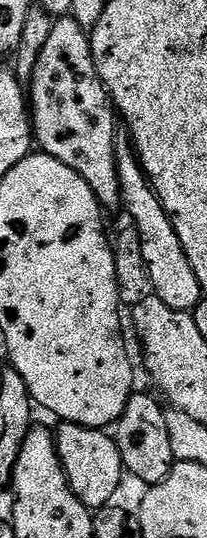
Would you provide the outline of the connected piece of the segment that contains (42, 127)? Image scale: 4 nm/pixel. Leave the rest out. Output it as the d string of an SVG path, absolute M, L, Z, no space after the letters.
M71 16L59 17L55 22L58 23L47 32L38 50L30 82L28 78L30 117L37 149L68 164L72 172L80 175L88 188L92 188L103 211L121 211L120 135L114 103L96 72L88 30Z

